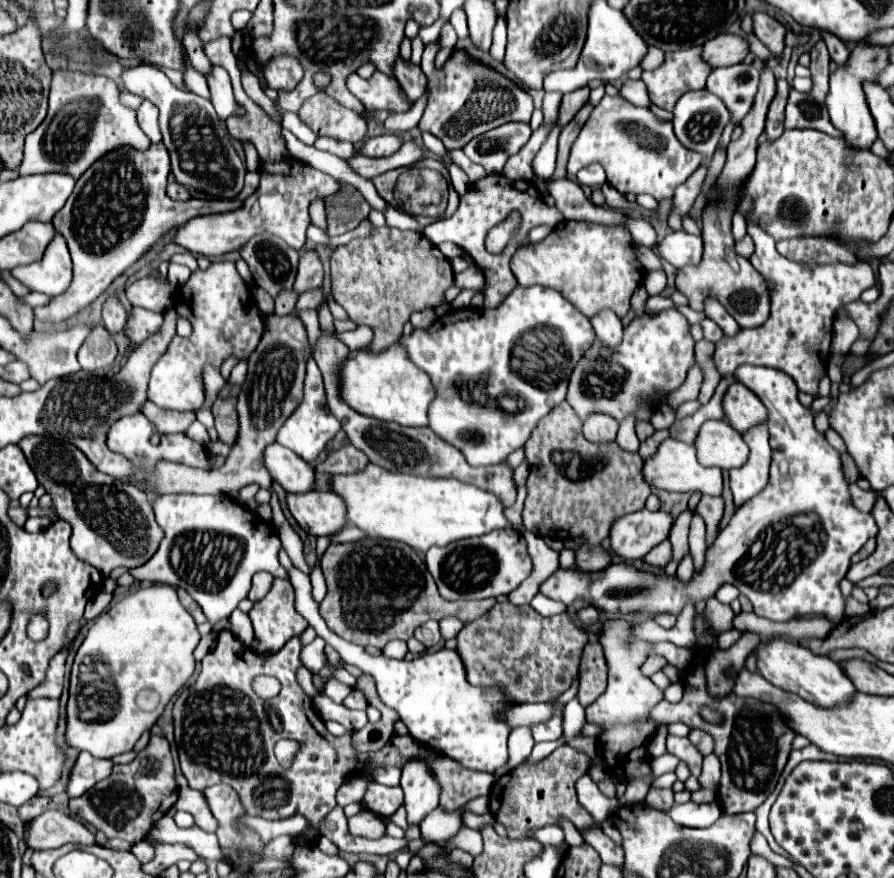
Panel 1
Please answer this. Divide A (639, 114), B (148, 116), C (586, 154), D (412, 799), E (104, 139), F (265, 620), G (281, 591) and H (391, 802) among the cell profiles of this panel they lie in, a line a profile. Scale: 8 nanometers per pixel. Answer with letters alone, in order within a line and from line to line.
A C
B
D
E
F G
H

